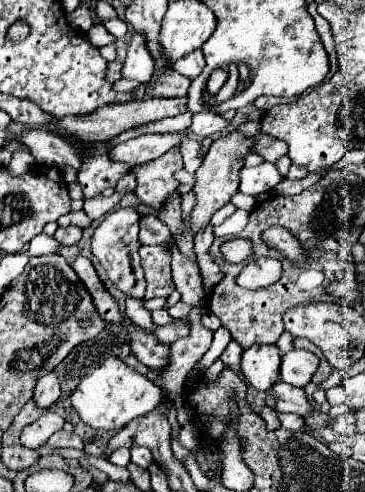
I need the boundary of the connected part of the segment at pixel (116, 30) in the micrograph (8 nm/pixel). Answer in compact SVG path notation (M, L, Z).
M110 18L110 20L102 20L104 28L114 36L114 38L124 38L128 34L128 26L124 20L120 18Z

